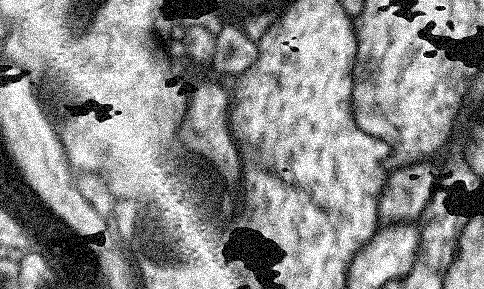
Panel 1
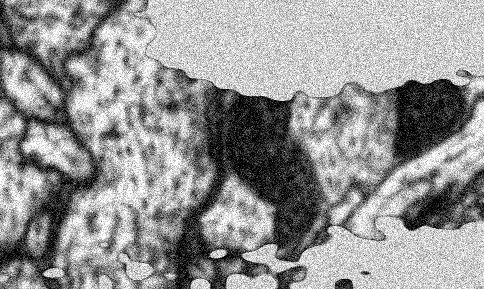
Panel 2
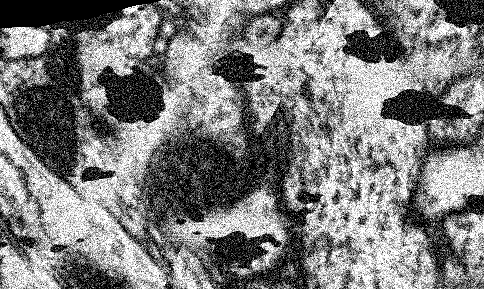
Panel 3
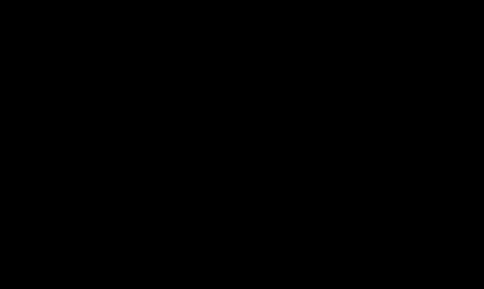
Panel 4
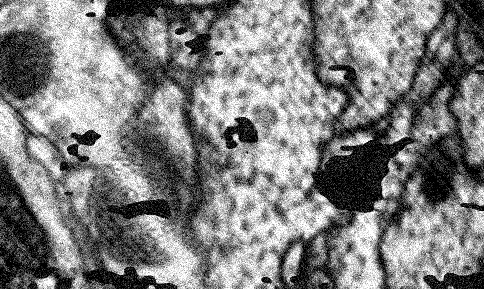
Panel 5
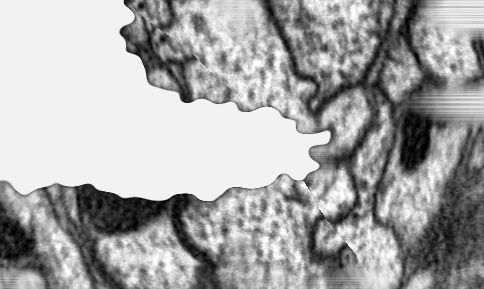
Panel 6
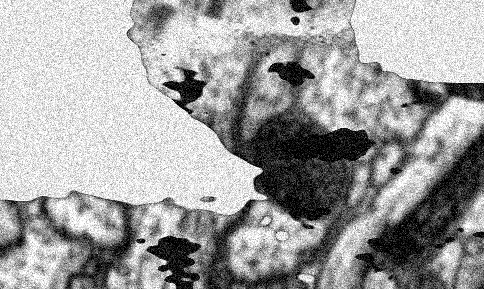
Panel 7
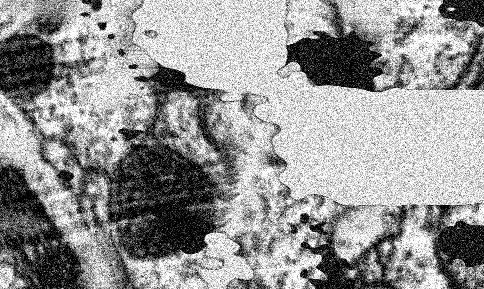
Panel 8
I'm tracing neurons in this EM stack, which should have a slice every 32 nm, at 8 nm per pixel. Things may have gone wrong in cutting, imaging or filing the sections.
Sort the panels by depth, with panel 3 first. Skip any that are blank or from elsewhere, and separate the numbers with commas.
3, 2, 6, 7, 1, 8, 5

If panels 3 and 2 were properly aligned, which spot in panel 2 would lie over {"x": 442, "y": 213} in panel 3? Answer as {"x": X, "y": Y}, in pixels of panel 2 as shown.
{"x": 59, "y": 165}

